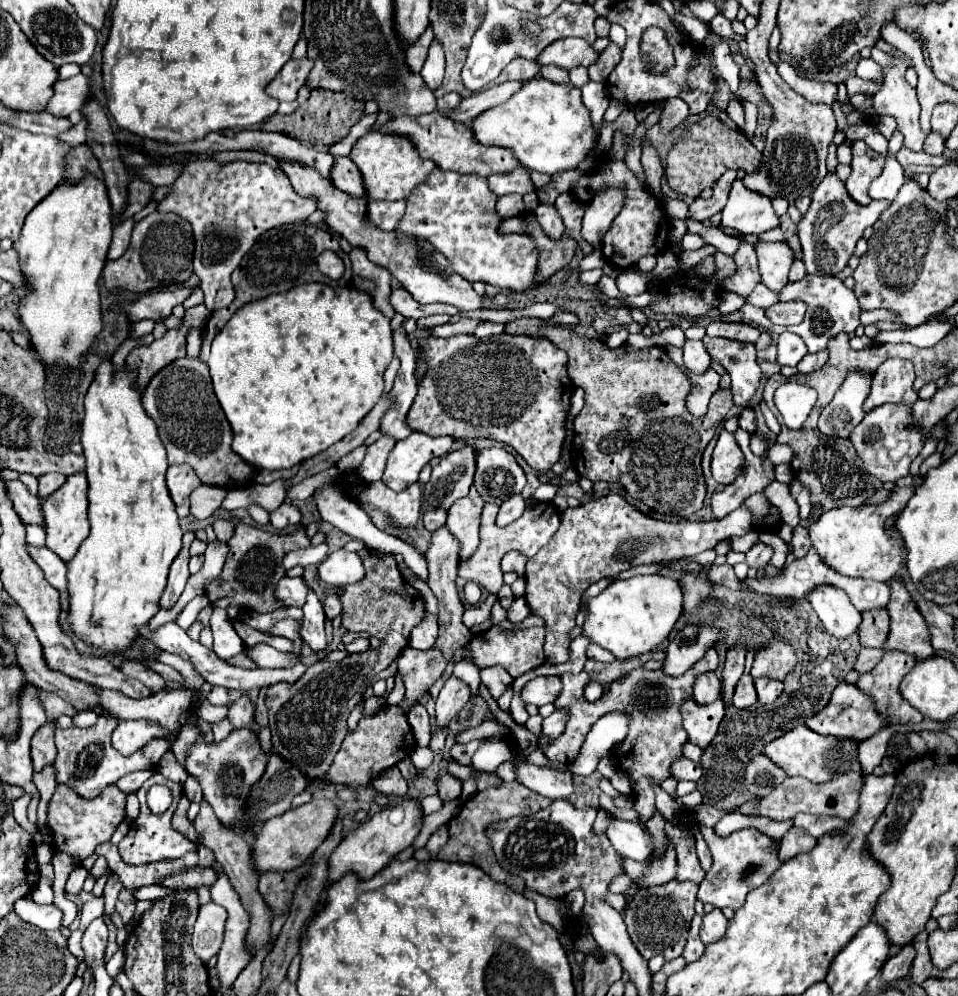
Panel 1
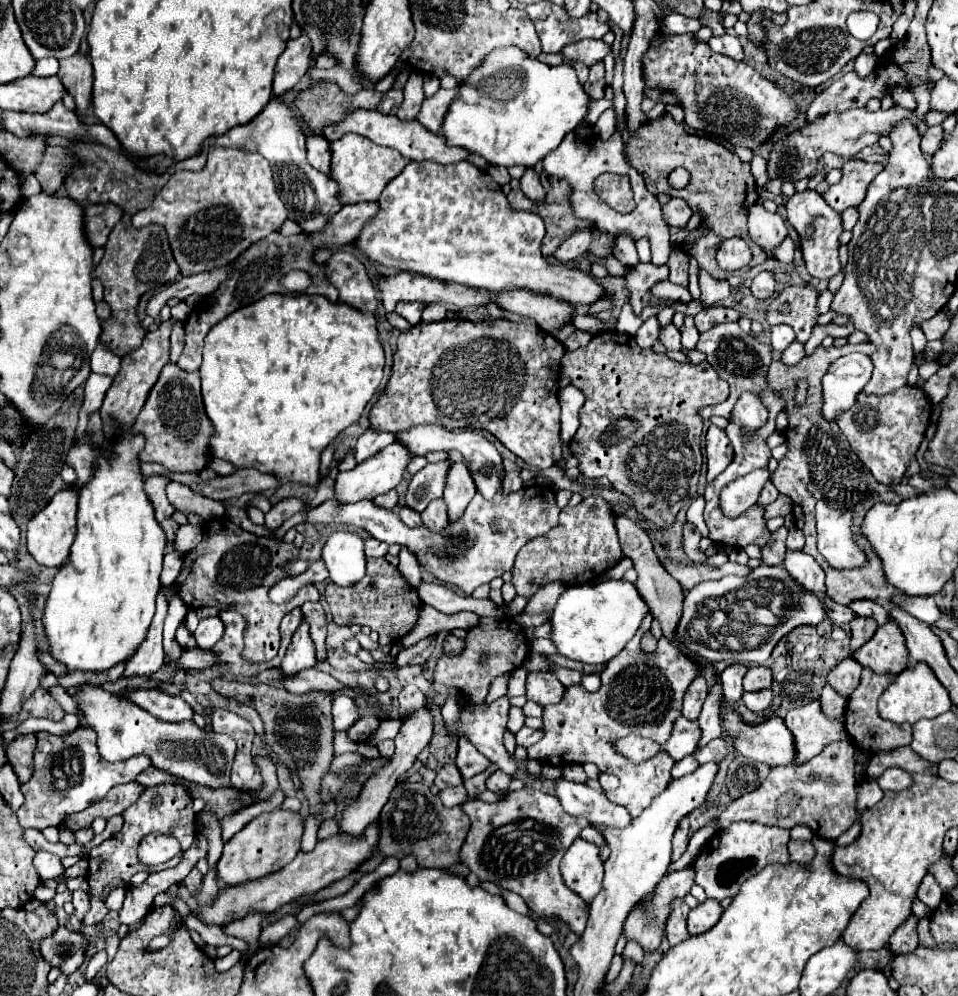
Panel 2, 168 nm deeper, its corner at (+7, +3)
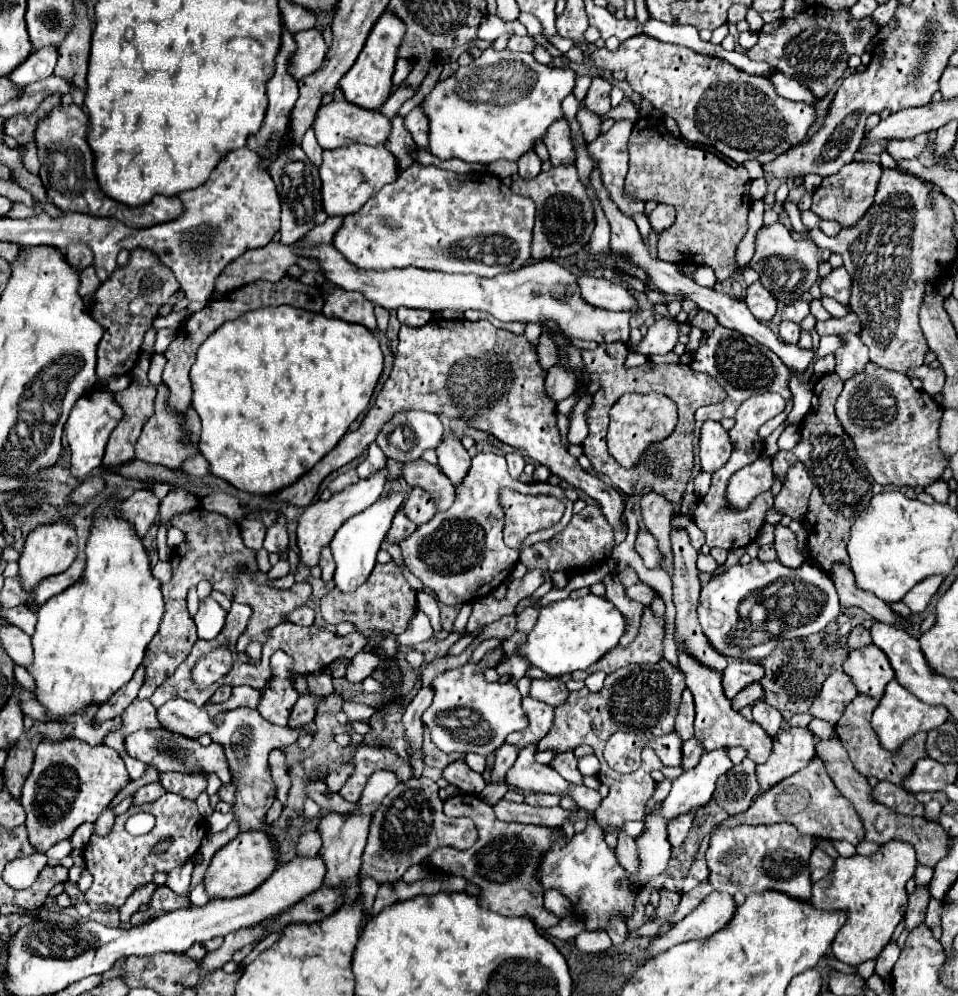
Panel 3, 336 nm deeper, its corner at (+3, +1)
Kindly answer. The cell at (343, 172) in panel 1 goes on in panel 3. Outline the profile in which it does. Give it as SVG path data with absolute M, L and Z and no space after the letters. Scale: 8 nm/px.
M309 128L307 132L305 132L305 136L303 136L303 142L301 142L301 148L303 148L303 152L307 154L307 158L315 164L315 166L321 166L321 160L323 160L323 148L319 146L319 142L315 140L315 134L313 134L313 130Z

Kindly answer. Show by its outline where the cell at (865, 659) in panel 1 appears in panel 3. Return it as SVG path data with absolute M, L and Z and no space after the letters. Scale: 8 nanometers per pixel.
M833 672L823 682L823 688L819 696L813 700L809 714L829 724L837 724L837 720L841 718L841 712L855 696L857 696L857 690L853 688L853 682L849 680L849 676L845 676L845 672Z

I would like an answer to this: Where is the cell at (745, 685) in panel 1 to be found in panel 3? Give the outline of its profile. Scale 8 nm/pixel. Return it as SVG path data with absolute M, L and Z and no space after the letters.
M735 660L731 662L723 672L723 690L727 698L733 698L737 692L741 692L745 686L759 682L765 676L765 670L761 664L753 664L747 660Z

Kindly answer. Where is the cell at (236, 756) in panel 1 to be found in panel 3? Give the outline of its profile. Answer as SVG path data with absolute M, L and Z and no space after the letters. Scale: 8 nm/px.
M165 728L161 730L139 730L139 732L133 732L125 738L125 746L127 746L127 752L131 758L137 758L145 764L153 764L159 772L215 772L223 784L229 784L229 768L225 764L225 754L223 754L223 748L219 744L209 744L209 746L201 746L197 740L191 740L191 738L185 738L181 734L173 734L173 732L167 732Z

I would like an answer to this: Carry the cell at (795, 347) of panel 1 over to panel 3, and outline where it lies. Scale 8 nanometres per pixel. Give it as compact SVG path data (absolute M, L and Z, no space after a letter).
M781 322L781 324L779 324L779 336L781 336L785 342L795 344L795 342L799 340L799 334L801 334L799 324L795 324L795 322Z

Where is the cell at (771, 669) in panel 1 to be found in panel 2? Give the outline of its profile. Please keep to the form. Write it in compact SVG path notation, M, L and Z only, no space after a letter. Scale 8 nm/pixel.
M751 666L743 678L743 688L745 690L763 690L763 688L771 688L771 668L765 666Z

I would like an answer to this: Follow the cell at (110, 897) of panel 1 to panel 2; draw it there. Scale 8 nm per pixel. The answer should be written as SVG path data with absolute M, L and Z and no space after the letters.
M105 950L99 951L93 957L91 957L85 972L87 979L90 980L91 978L94 978L106 963L107 953Z

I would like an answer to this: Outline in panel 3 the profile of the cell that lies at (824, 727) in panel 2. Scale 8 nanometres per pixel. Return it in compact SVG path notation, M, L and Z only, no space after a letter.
M787 726L773 738L773 750L765 764L757 766L759 792L767 792L779 780L805 768L815 756L815 736L807 728Z

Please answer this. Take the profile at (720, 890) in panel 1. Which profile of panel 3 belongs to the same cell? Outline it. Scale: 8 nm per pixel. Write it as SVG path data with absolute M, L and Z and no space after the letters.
M777 822L777 824L739 824L735 828L715 828L709 840L709 848L705 852L709 864L709 884L713 890L719 892L743 892L755 894L765 890L785 892L795 900L809 900L811 896L811 882L809 892L805 892L805 878L809 874L807 864L809 856L817 846L815 836L801 834L793 824Z

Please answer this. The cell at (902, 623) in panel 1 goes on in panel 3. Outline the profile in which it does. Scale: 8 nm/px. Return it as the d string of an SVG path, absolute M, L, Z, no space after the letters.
M875 644L861 650L849 650L847 660L843 662L843 672L853 680L859 694L877 700L883 696L885 686L893 680L889 660L885 660L885 654Z

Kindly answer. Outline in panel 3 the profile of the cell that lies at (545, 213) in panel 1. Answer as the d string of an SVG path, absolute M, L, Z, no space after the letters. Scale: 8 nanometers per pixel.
M525 152L519 160L517 160L517 166L519 166L519 176L521 178L533 178L541 172L541 158L535 154L535 152Z

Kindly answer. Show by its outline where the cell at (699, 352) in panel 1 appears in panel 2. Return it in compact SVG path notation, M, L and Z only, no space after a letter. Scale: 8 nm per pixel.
M669 324L667 328L661 330L659 340L665 344L667 350L681 350L681 332L673 324Z

